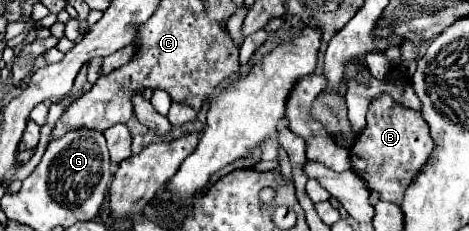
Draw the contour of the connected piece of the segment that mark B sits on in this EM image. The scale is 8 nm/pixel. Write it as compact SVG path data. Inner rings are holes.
M382 93L372 101L368 109L368 123L350 147L352 171L366 181L370 191L380 195L380 201L400 203L406 187L414 181L418 169L428 161L432 149L434 139L430 137L430 127L426 125L422 113L406 109Z

